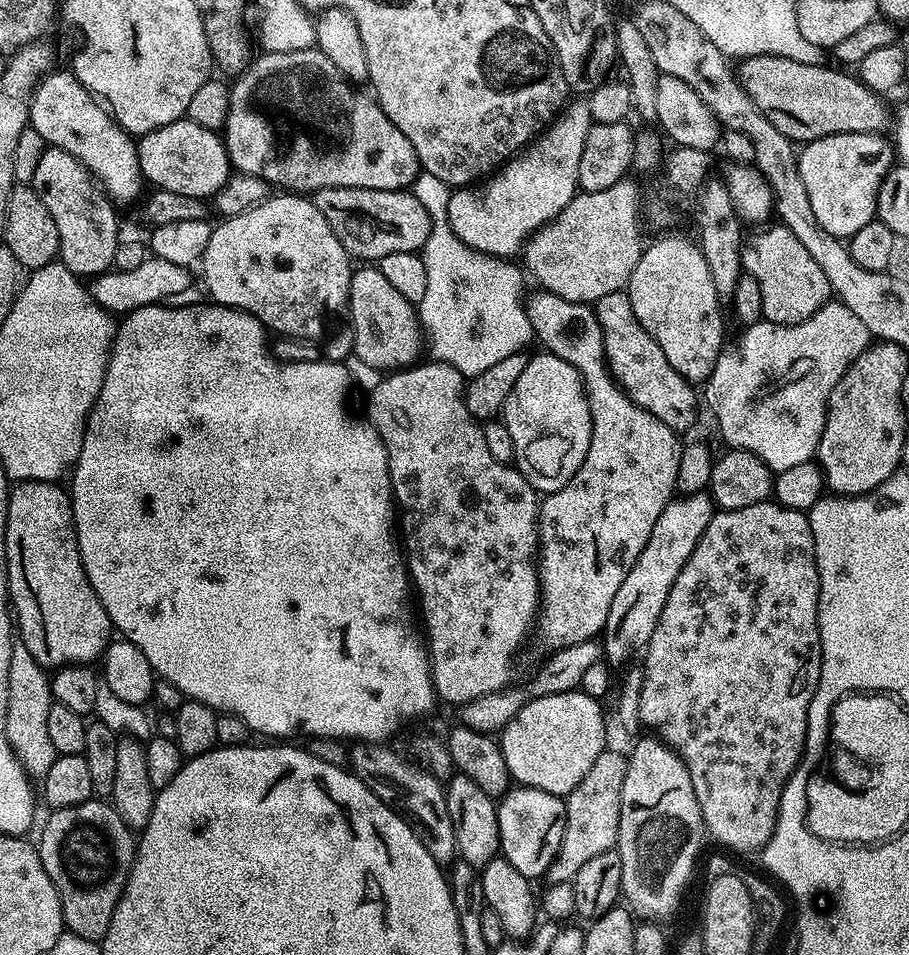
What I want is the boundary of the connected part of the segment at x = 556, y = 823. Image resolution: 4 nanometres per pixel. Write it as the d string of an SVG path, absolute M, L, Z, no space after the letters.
M512 786L499 797L496 813L503 859L508 860L518 874L543 877L562 846L562 834L566 830L564 800L546 790Z

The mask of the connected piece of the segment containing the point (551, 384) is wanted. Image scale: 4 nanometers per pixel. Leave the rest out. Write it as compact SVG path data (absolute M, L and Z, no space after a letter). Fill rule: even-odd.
M547 350L541 353L529 359L522 378L514 382L514 390L504 403L502 419L514 441L514 466L537 493L547 494L562 490L582 466L590 446L592 419L584 379L576 367Z

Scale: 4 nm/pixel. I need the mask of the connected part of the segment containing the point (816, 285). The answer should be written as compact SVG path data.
M798 238L794 240L768 240L768 260L748 260L748 266L743 270L758 282L762 290L762 310L764 320L770 324L797 324L809 320L815 312L823 308L830 300L830 289L826 282L826 274L822 274L822 266L810 258L810 253Z

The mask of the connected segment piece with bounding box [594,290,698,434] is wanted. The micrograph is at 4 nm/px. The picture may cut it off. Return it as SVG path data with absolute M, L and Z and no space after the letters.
M621 290L614 294L606 294L606 298L596 301L594 311L602 326L604 353L617 383L624 388L636 404L645 408L650 414L654 414L654 418L666 422L666 426L673 428L677 434L684 434L684 431L696 420L698 392L692 389L695 388L693 381L678 374L678 370L674 370L674 366L670 366L670 362L666 362L666 354L662 354L662 346L658 346L658 342L654 342L652 335L644 329L642 322L638 322L638 318L634 314L634 306L630 306L627 291Z

